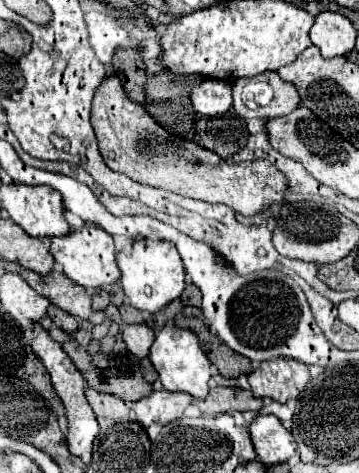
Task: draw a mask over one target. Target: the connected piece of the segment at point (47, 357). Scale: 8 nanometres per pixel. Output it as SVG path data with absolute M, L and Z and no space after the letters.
M35 324L33 328L33 340L31 340L31 348L33 348L33 354L43 362L43 366L47 368L49 376L51 376L51 384L53 384L53 390L57 392L57 396L61 398L65 410L67 410L67 428L69 428L69 434L67 434L67 446L69 446L69 452L75 454L75 456L83 456L85 452L91 452L93 448L93 440L99 432L99 424L95 420L95 414L91 412L87 400L85 400L85 380L81 376L81 372L71 364L71 360L67 358L67 354L63 352L61 344L55 342L47 330L43 330L41 326Z

